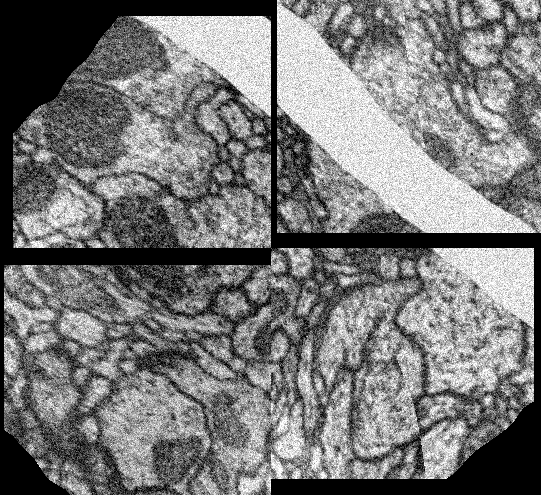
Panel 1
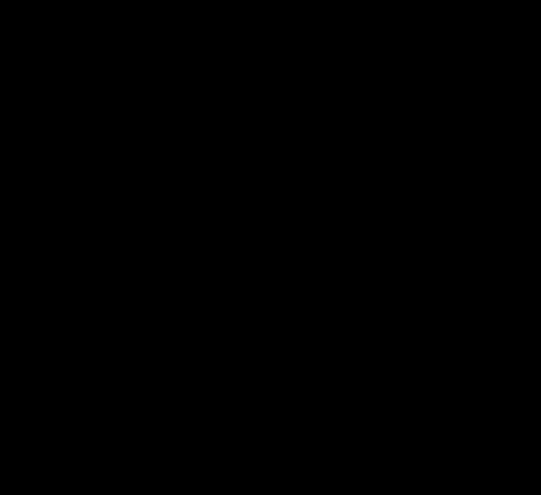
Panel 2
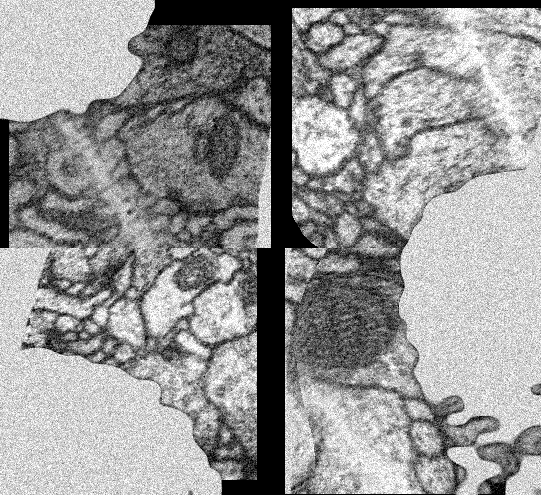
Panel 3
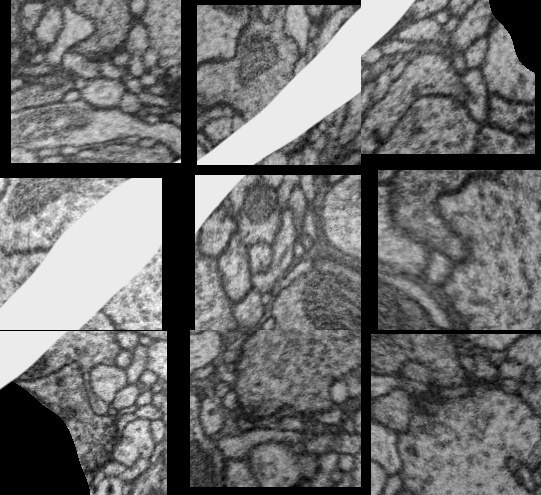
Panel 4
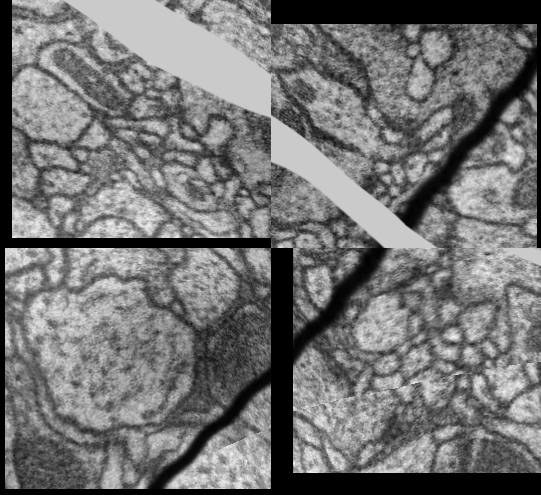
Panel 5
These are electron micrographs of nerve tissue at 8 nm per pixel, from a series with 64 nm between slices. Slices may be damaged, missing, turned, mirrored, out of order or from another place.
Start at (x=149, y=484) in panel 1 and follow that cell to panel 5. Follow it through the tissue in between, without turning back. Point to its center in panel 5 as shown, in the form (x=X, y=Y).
(x=334, y=110)

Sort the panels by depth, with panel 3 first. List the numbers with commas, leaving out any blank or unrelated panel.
3, 5, 4, 1

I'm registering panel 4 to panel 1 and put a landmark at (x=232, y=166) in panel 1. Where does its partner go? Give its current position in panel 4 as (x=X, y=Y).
(x=134, y=350)

